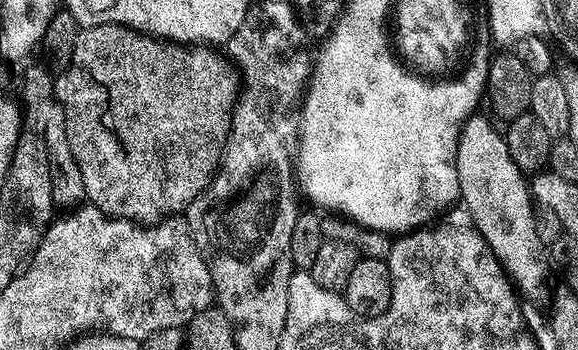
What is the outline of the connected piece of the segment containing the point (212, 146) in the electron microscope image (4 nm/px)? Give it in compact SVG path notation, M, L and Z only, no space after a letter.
M90 26L81 29L78 44L74 44L74 56L68 61L68 68L62 74L62 113L66 136L70 140L70 152L74 152L78 168L82 168L86 199L91 205L97 206L110 218L122 218L125 222L137 224L155 224L187 211L188 205L212 182L213 176L220 169L220 157L226 148L232 123L232 108L238 93L238 82L229 63L219 62L212 54L215 53L200 48L184 49L174 44L161 44L137 34L135 30L127 30L124 26Z

